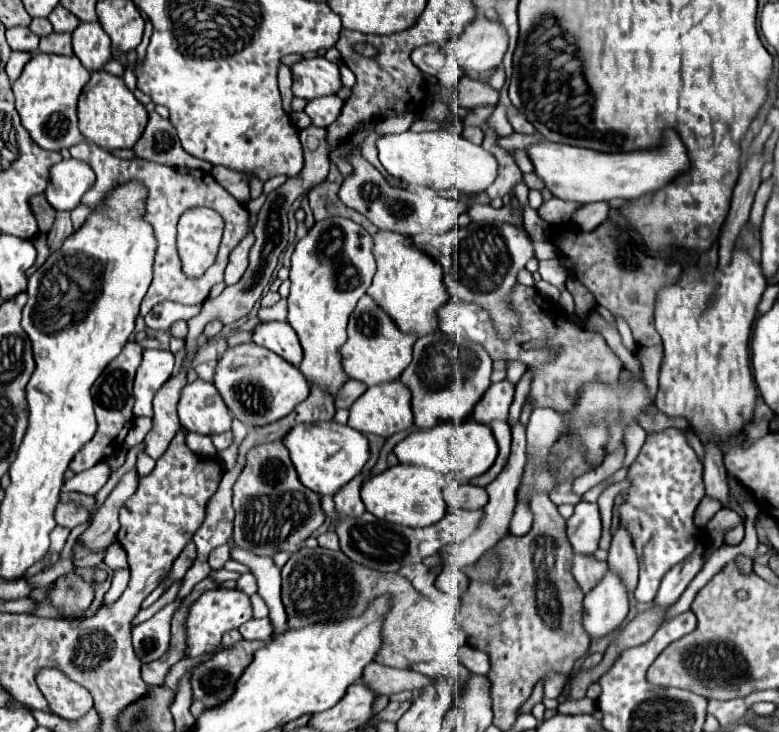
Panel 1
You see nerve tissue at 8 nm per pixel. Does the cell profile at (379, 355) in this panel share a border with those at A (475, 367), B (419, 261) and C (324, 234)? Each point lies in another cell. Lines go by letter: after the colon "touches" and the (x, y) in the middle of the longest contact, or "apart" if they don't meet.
A: touches (411, 359)
B: touches (389, 317)
C: touches (346, 337)

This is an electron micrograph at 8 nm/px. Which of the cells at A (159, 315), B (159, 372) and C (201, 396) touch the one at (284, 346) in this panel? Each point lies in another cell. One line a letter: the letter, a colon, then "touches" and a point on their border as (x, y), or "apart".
A: apart
B: apart
C: apart

